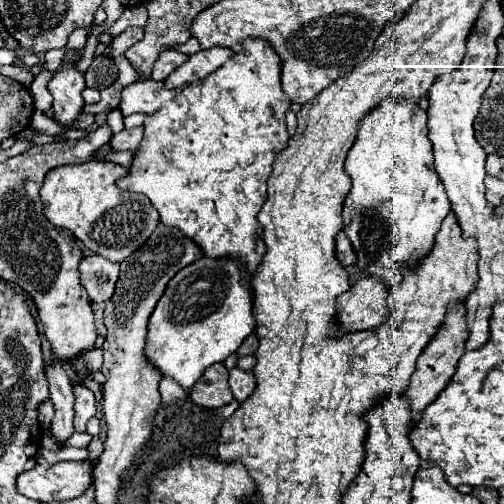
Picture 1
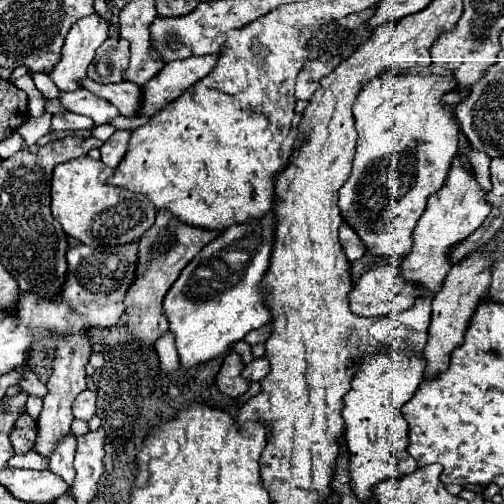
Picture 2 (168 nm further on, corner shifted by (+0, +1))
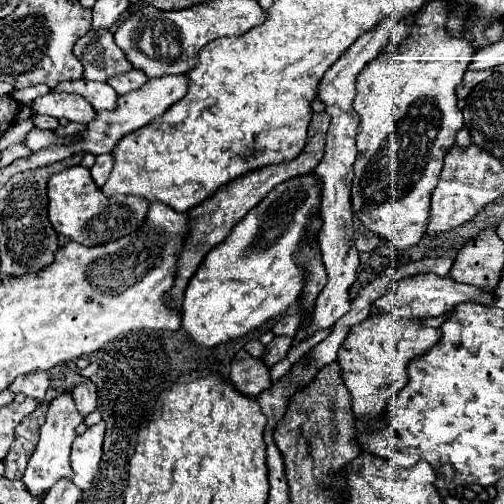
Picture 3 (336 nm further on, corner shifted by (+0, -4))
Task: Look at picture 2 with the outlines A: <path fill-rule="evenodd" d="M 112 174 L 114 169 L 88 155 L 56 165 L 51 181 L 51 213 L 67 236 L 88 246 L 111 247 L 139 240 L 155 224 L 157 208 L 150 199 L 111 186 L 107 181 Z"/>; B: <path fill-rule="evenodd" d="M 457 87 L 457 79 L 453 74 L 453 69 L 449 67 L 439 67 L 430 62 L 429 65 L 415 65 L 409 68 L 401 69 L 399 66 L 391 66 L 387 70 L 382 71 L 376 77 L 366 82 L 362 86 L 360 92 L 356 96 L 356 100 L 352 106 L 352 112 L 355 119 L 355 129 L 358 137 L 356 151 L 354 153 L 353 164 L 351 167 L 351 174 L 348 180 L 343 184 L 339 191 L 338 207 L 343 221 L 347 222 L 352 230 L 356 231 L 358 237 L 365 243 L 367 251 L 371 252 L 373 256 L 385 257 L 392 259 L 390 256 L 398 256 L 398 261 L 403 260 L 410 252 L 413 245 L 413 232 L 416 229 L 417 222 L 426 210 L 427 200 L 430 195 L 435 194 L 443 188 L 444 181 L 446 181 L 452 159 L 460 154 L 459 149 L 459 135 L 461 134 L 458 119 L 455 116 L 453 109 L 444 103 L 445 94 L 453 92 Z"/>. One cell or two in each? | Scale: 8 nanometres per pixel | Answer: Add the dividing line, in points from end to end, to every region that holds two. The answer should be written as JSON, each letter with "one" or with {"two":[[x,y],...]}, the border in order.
{"A":"one","B":"one"}

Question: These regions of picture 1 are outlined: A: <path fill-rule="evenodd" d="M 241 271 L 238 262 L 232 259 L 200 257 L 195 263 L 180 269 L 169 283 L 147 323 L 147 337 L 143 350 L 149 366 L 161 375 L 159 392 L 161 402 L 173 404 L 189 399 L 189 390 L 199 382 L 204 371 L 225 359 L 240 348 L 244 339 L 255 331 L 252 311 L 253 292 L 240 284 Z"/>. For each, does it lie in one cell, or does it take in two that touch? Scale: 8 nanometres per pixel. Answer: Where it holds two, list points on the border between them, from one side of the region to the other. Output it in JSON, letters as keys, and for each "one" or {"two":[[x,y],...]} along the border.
{"A":{"two":[[161,378],[169,377],[178,385],[188,390]]}}

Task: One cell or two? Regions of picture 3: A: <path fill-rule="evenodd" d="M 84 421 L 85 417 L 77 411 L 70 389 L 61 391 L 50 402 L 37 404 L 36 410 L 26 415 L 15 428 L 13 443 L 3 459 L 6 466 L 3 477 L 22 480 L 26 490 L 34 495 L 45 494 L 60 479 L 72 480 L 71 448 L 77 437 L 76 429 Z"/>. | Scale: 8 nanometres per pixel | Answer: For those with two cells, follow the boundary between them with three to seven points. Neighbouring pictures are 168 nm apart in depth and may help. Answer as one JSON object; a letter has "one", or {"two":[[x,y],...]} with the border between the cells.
{"A":{"two":[[47,402],[45,419],[39,427],[37,442],[23,470],[21,479]]}}

